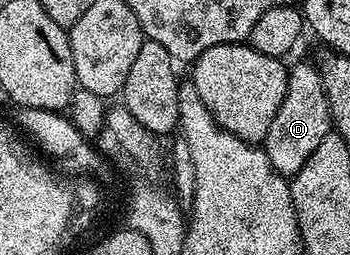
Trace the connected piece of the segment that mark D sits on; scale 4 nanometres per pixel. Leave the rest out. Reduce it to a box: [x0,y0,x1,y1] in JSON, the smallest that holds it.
[262,62,333,176]

